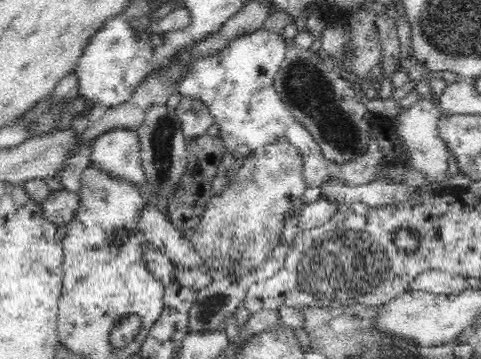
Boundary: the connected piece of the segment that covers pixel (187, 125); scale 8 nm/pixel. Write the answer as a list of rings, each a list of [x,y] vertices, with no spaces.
[[[183,97],[175,111],[187,140],[205,135],[209,126],[213,126],[211,113],[208,112],[207,106],[201,100]]]

